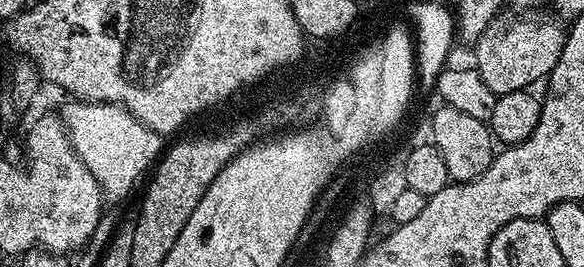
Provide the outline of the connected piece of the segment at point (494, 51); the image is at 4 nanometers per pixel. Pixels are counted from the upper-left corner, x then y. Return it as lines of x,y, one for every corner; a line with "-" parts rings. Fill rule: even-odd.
515,21
507,30
492,28
474,42
475,62
473,68
484,80
489,91
496,95
509,91
530,90
531,85
550,77
553,67
561,59
564,26
555,21

